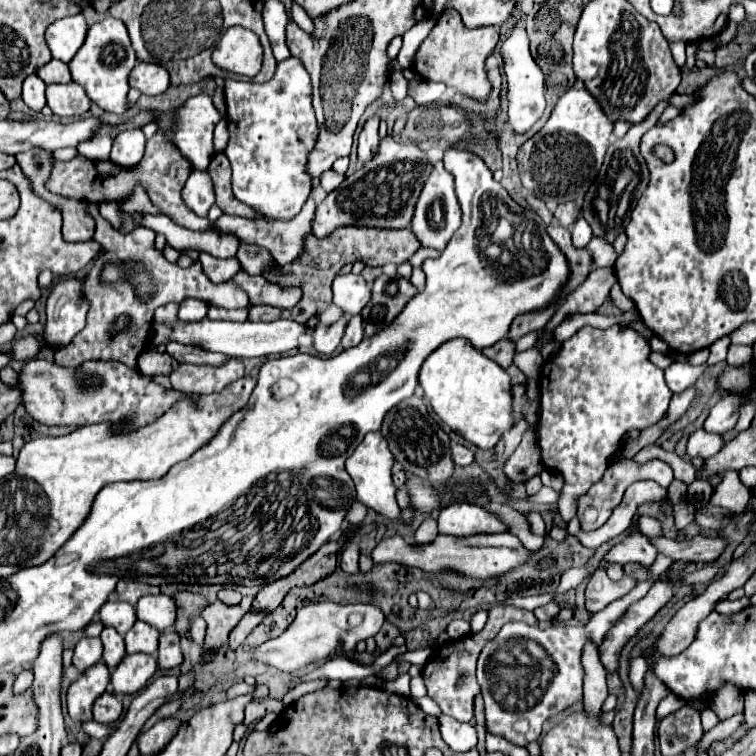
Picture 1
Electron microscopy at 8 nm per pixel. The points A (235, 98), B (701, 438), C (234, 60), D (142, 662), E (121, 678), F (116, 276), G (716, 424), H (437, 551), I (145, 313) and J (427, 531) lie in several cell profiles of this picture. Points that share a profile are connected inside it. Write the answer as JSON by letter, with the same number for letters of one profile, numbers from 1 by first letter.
{"A":1,"B":2,"C":3,"D":4,"E":4,"F":5,"G":6,"H":7,"I":5,"J":8}

